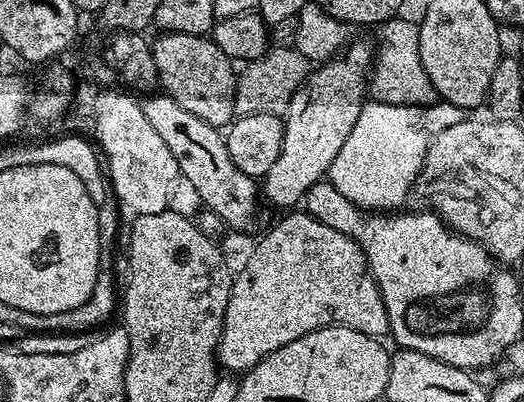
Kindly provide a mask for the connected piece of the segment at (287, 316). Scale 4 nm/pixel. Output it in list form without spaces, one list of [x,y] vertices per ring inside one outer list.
[[[288,212],[284,219],[257,244],[252,250],[252,255],[244,262],[244,267],[234,274],[232,283],[232,291],[230,292],[230,300],[226,304],[226,320],[222,328],[222,336],[220,337],[220,348],[218,351],[218,362],[221,367],[224,366],[225,371],[236,372],[232,370],[240,370],[239,372],[247,372],[253,370],[256,365],[264,359],[270,352],[278,352],[278,348],[282,348],[286,344],[290,344],[290,340],[298,340],[302,336],[306,336],[310,332],[314,332],[323,326],[331,326],[339,324],[341,326],[349,326],[354,328],[354,332],[362,332],[371,338],[383,339],[388,334],[388,317],[386,316],[386,304],[382,304],[382,296],[380,290],[376,286],[372,274],[368,270],[368,260],[364,257],[363,250],[353,238],[347,238],[342,232],[334,232],[334,228],[326,228],[326,224],[322,224],[318,220],[314,220],[306,212],[300,214],[292,214],[296,212]]]

